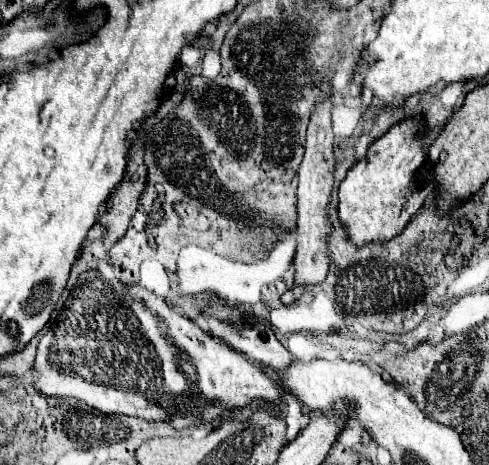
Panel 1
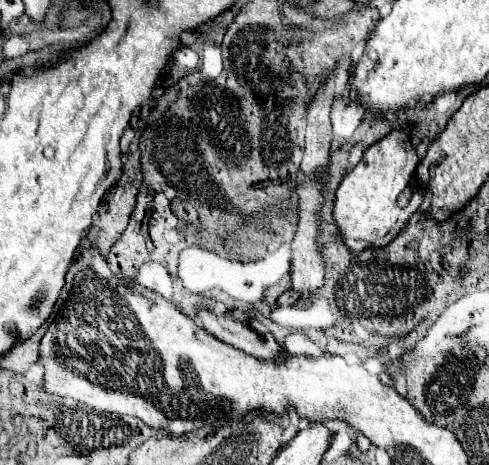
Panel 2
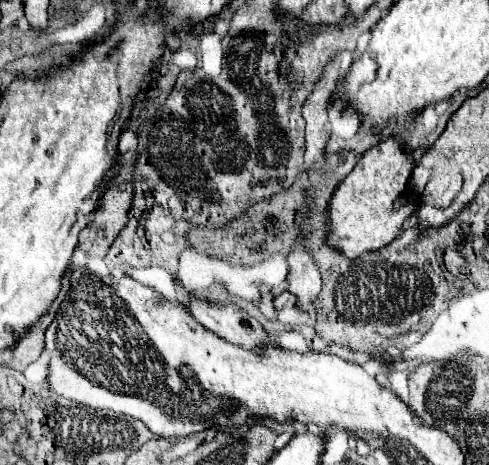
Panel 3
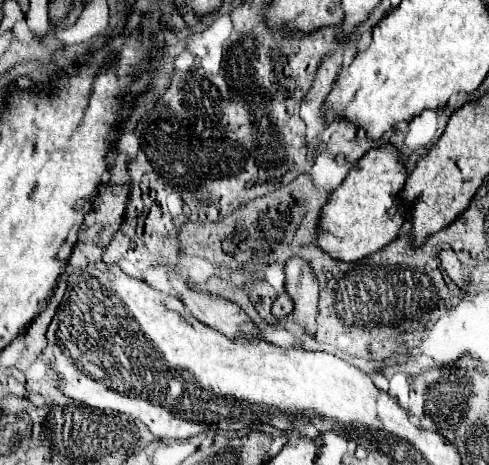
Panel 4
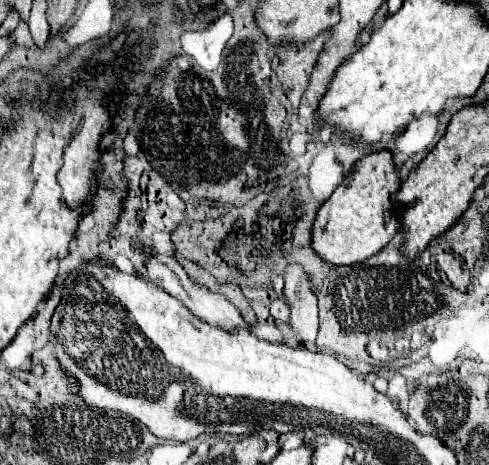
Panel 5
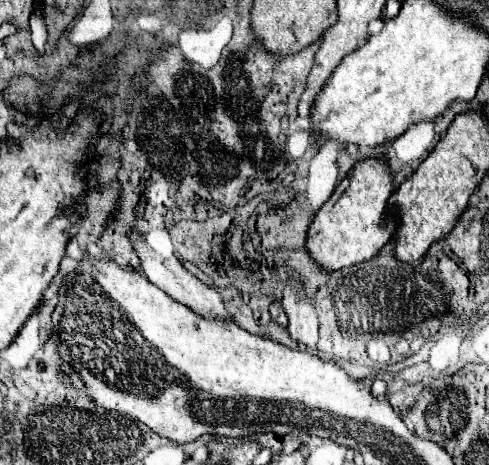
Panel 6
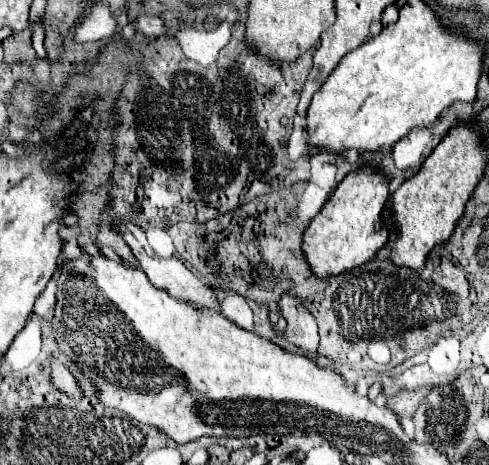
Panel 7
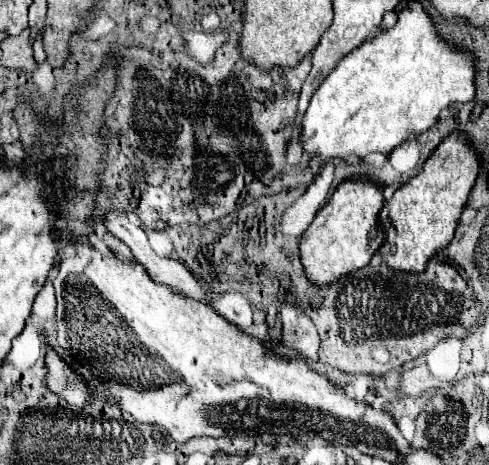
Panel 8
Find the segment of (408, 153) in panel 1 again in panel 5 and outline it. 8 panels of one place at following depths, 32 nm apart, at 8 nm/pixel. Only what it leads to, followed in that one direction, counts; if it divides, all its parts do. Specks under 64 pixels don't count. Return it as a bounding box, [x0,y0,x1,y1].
[312,150,400,266]

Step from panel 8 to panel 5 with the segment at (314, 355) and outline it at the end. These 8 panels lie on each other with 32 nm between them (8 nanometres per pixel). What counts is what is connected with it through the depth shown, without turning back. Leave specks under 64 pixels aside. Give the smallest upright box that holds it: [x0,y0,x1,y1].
[284,266,318,344]

